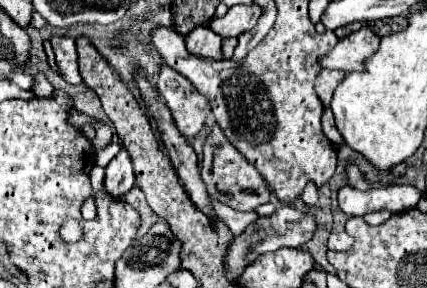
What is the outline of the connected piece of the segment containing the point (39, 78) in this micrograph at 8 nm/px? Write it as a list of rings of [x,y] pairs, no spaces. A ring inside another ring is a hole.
[[[37,73],[33,77],[33,89],[31,89],[37,97],[49,97],[53,93],[53,85],[47,81],[47,77],[43,73]]]

